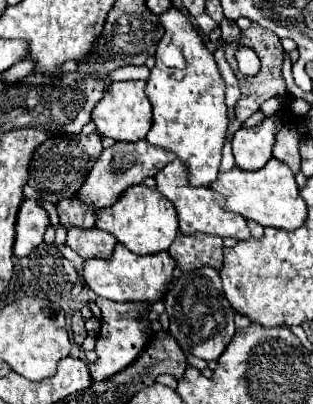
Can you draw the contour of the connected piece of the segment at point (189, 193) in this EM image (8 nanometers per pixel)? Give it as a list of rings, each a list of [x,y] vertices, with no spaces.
[[[172,161],[168,163],[164,169],[160,169],[160,173],[156,173],[156,183],[158,183],[158,191],[170,199],[176,207],[178,219],[180,219],[180,233],[182,235],[194,235],[194,233],[208,233],[208,235],[216,235],[216,237],[236,237],[236,239],[248,239],[250,237],[250,229],[246,225],[246,219],[240,217],[238,213],[226,211],[224,209],[224,197],[220,197],[220,193],[212,193],[212,189],[192,189],[192,185],[188,185],[188,173],[184,173],[184,165],[180,165],[180,161]]]

